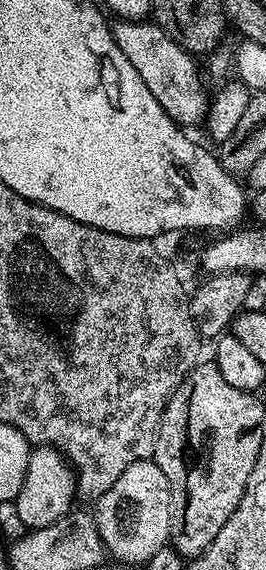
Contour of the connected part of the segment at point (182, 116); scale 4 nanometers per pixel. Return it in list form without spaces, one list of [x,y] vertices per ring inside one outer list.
[[[121,20],[113,23],[114,39],[128,56],[128,64],[140,72],[140,80],[148,84],[148,92],[156,96],[160,108],[174,122],[183,128],[191,128],[198,121],[200,123],[207,117],[208,94],[202,78],[198,75],[198,66],[195,55],[189,54],[182,46],[177,46],[171,38],[158,26],[157,22],[124,22]]]

